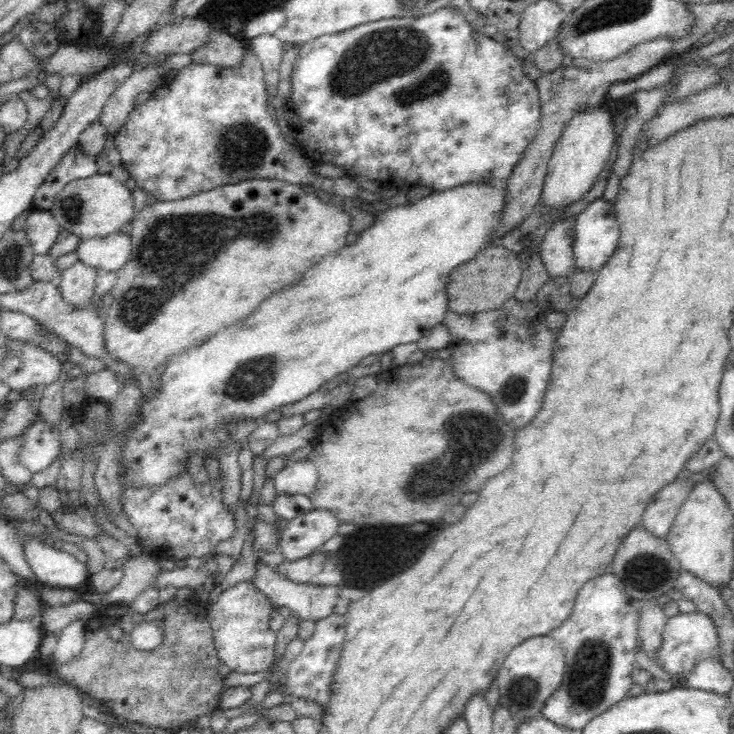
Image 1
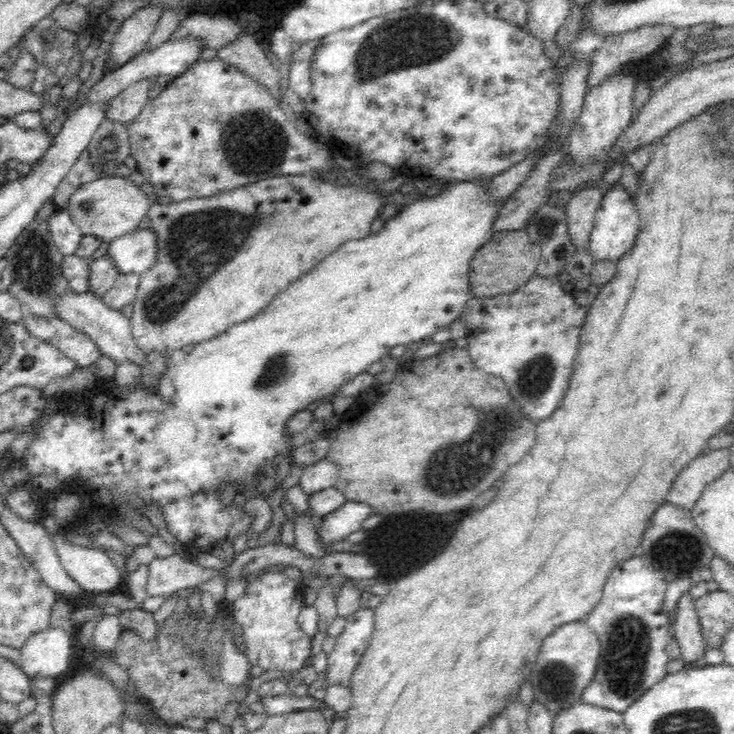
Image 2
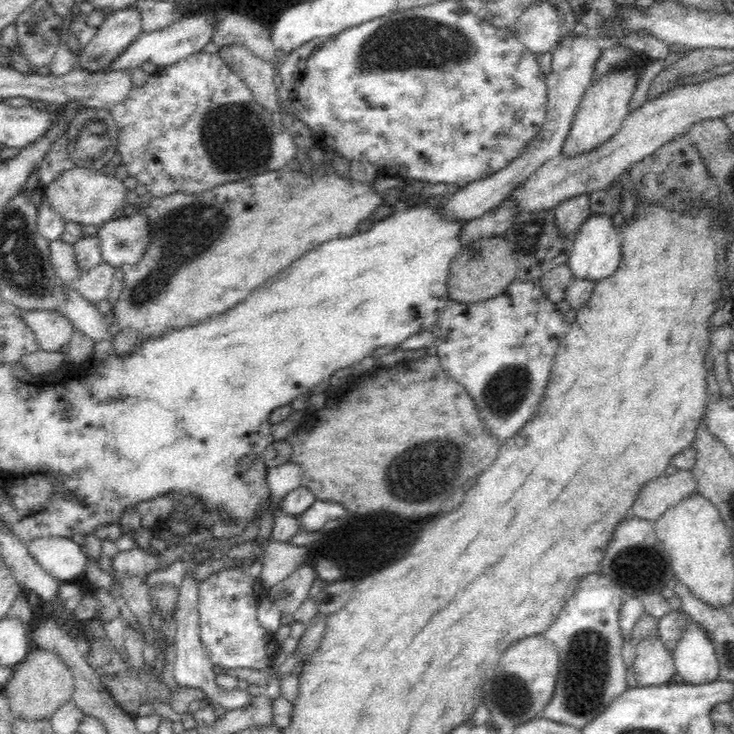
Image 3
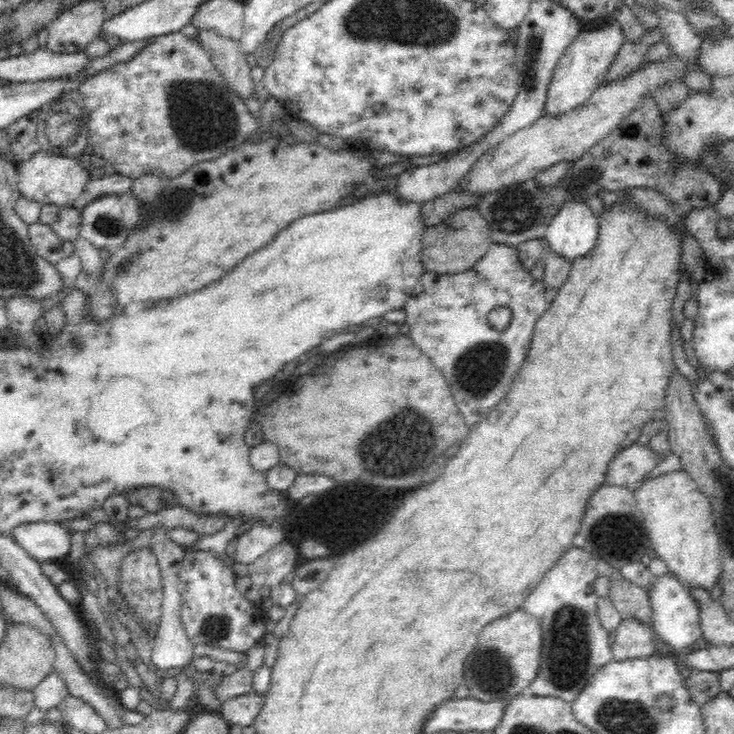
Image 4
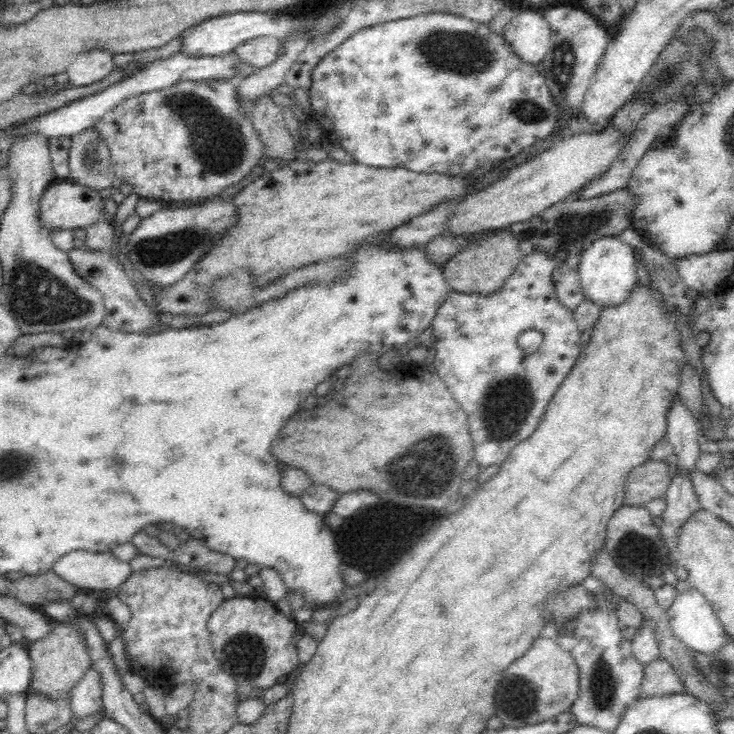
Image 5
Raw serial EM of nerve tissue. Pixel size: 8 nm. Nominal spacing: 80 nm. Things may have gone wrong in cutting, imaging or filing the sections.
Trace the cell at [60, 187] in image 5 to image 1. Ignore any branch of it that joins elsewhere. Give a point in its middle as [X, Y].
[97, 207]

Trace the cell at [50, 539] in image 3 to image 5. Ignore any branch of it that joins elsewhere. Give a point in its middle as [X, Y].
[93, 572]

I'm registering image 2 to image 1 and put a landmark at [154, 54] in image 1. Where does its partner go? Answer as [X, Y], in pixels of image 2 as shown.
[166, 53]

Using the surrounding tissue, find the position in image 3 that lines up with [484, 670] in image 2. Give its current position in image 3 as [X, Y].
[441, 678]

